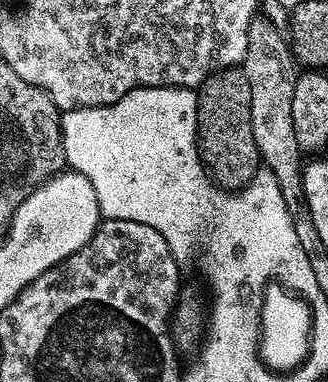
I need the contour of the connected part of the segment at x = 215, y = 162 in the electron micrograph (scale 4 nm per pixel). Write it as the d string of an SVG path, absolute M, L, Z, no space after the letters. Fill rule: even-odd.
M244 67L220 68L217 72L212 72L205 79L205 83L200 85L195 96L195 104L197 110L197 147L206 172L216 180L237 180L242 186L248 184L258 175L259 157L251 126L251 86L247 86Z

